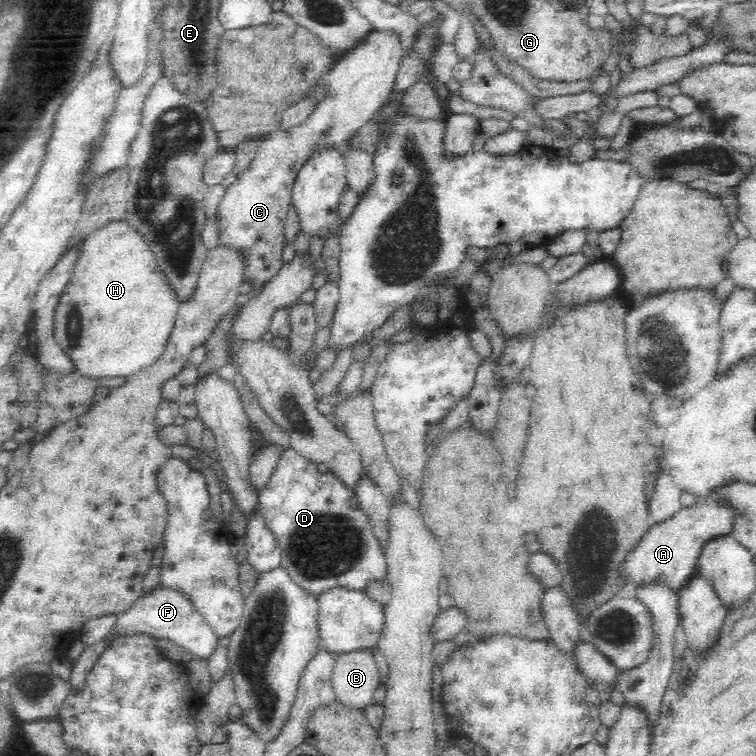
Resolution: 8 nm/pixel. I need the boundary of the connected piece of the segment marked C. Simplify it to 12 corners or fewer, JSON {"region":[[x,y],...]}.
{"region":[[374,30],[321,75],[328,94],[300,124],[256,140],[225,187],[217,248],[241,283],[266,286],[291,190],[393,94],[399,37]]}

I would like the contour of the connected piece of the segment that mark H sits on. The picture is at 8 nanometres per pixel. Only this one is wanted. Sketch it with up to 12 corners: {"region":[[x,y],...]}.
{"region":[[126,218],[77,250],[55,339],[80,373],[128,377],[181,304]]}

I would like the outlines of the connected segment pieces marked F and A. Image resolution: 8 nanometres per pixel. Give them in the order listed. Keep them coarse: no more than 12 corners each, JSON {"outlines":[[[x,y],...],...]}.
{"outlines":[[[156,588],[114,615],[110,632],[76,658],[78,685],[116,640],[172,640],[208,660],[220,646],[208,621],[178,591]],[[725,496],[652,524],[628,581],[682,587],[742,513]]]}

